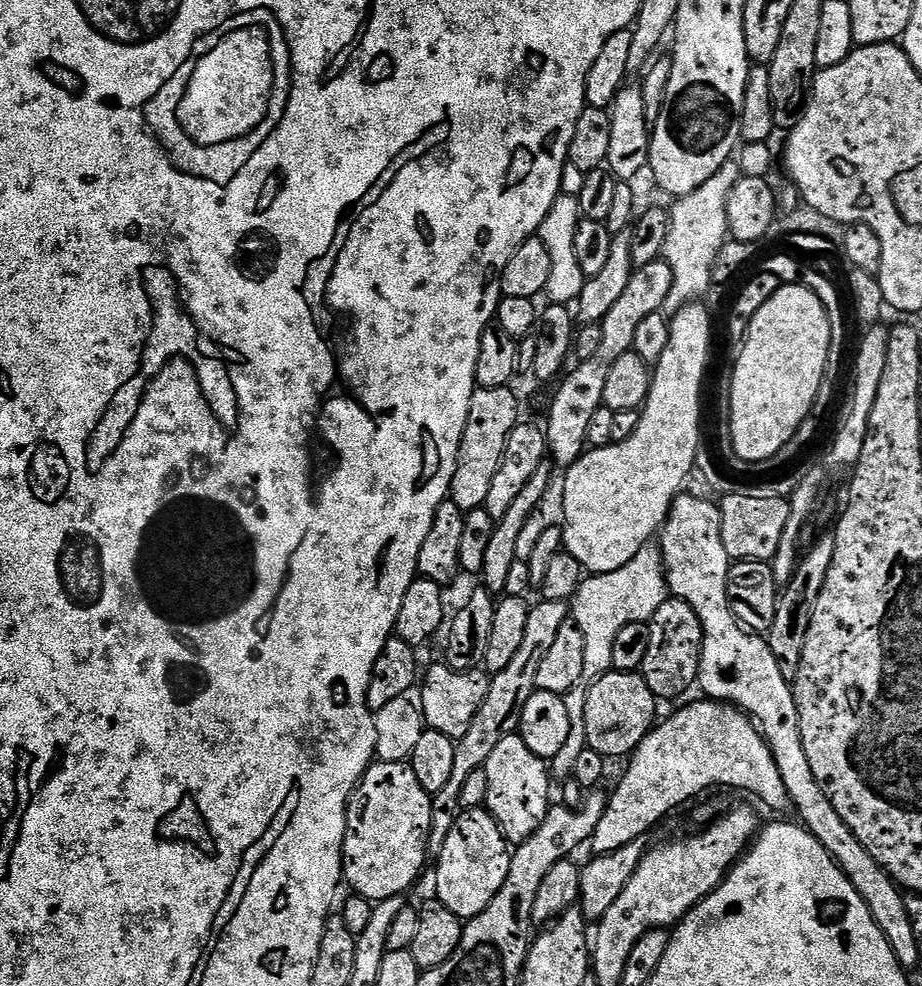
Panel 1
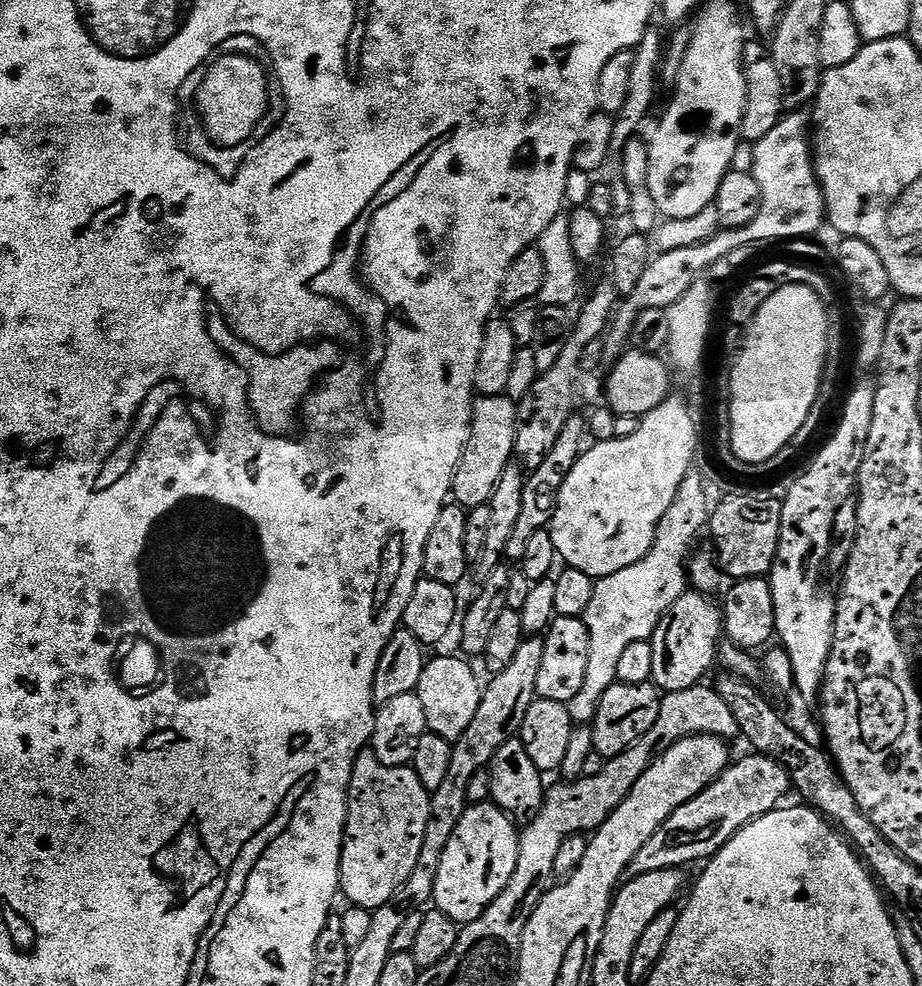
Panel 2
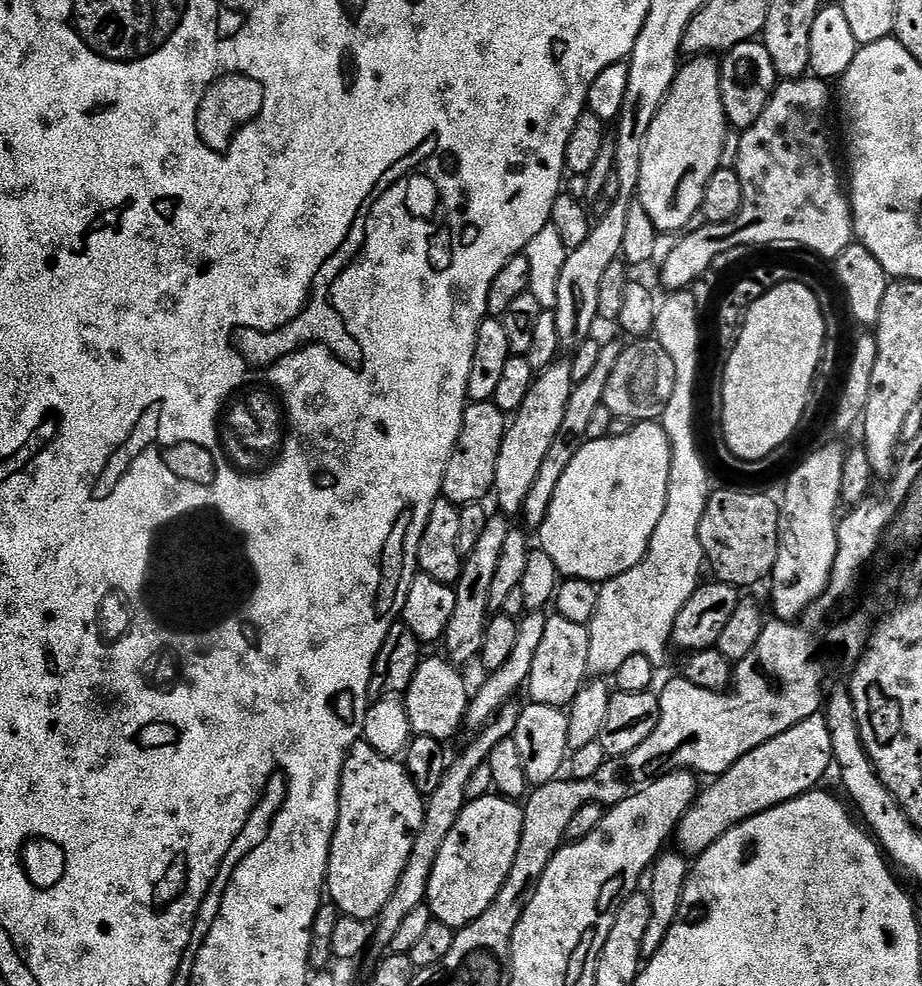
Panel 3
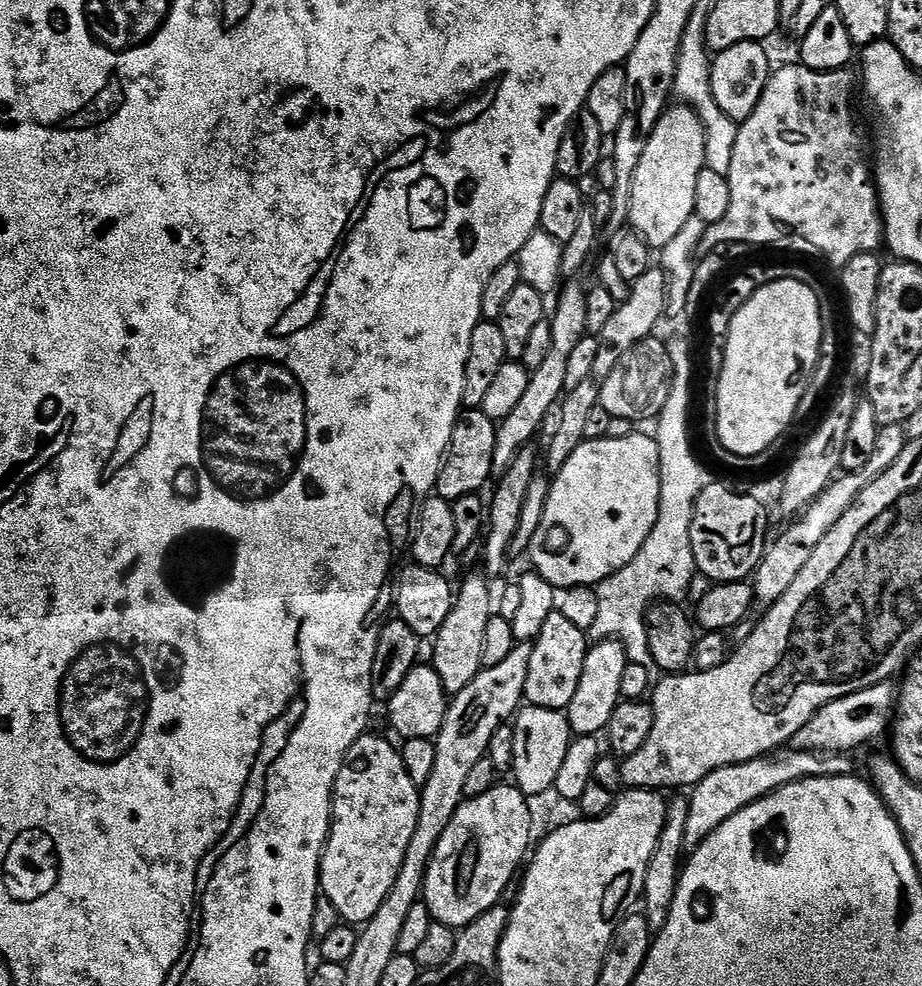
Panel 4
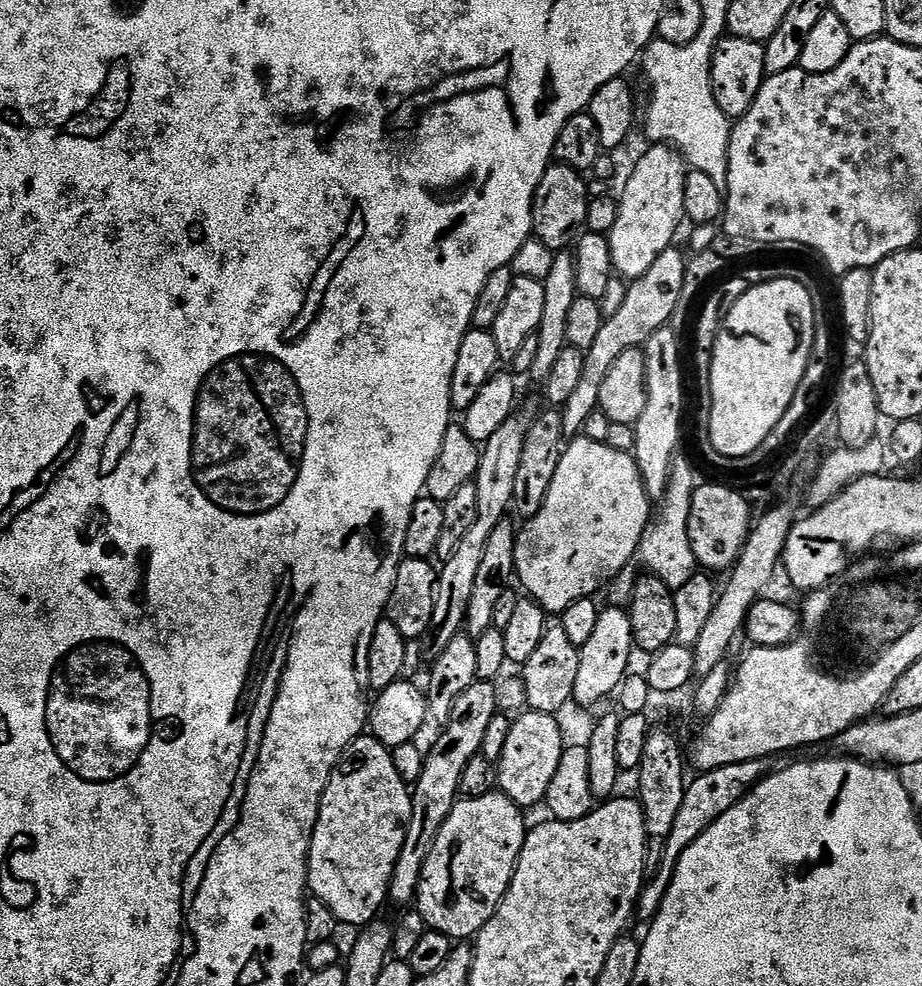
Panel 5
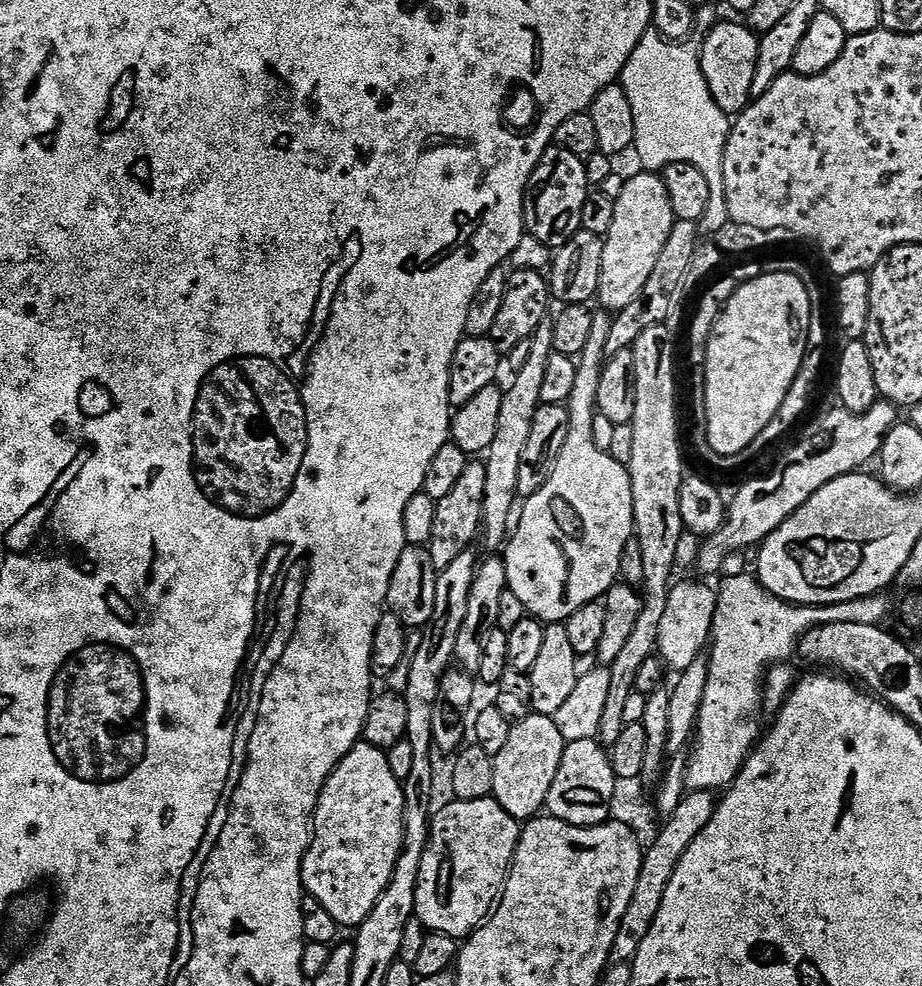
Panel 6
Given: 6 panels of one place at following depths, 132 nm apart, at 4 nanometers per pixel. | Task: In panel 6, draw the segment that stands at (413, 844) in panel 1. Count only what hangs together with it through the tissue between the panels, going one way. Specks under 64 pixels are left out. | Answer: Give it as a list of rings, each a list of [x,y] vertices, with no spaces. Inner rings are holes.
[[[363,742],[355,744],[352,749],[338,762],[336,769],[330,774],[328,781],[324,783],[322,794],[318,798],[316,815],[314,817],[314,827],[312,830],[312,842],[308,845],[308,852],[304,856],[302,866],[302,878],[304,879],[304,890],[307,895],[314,897],[326,911],[330,918],[336,920],[337,925],[355,929],[365,918],[372,913],[378,898],[386,890],[388,883],[392,881],[392,875],[396,869],[396,863],[400,857],[400,852],[404,849],[404,786],[401,780],[394,778],[394,770],[390,770],[388,753],[383,748],[376,748],[372,744]]]

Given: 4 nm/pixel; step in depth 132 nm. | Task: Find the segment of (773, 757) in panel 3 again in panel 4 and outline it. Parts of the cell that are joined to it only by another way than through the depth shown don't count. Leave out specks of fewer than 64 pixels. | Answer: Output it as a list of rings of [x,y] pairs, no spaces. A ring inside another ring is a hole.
[[[883,680],[881,684],[870,686],[866,690],[858,690],[854,694],[846,694],[846,698],[831,700],[822,710],[818,710],[794,734],[790,742],[797,752],[842,752],[852,754],[855,748],[876,740],[887,733],[894,718],[894,709],[898,699],[898,688],[892,680]]]

